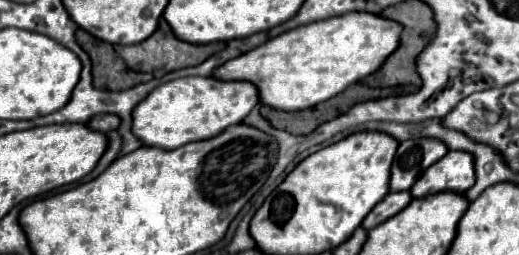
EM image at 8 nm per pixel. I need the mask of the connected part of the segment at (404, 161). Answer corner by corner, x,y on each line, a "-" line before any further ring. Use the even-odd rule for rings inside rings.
408,139
400,143
390,167
390,191
408,191
446,153
444,143
436,143
436,139

